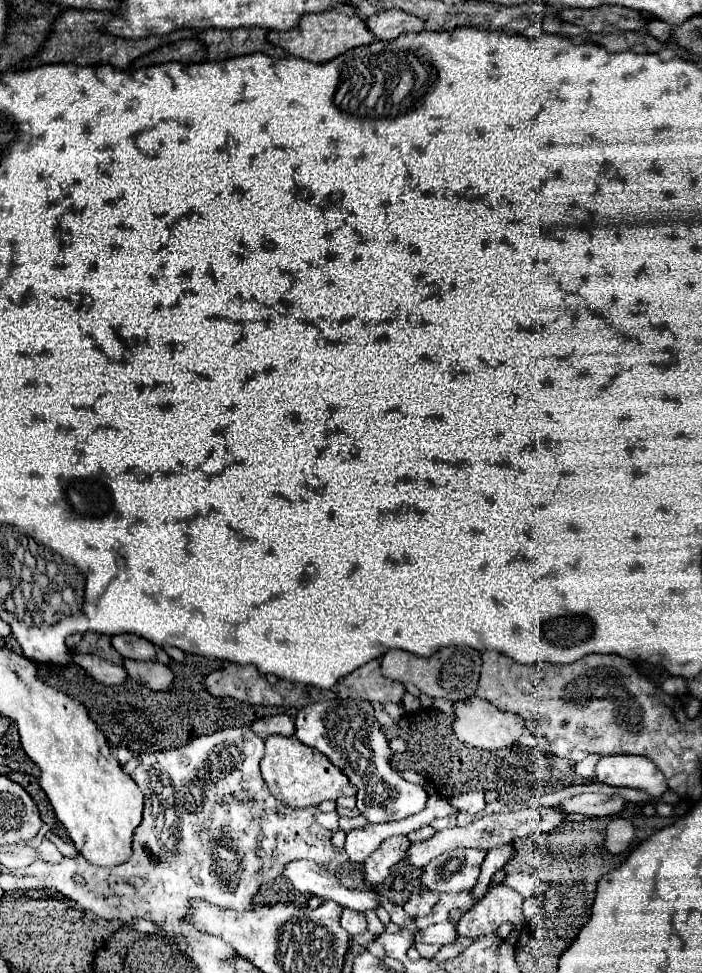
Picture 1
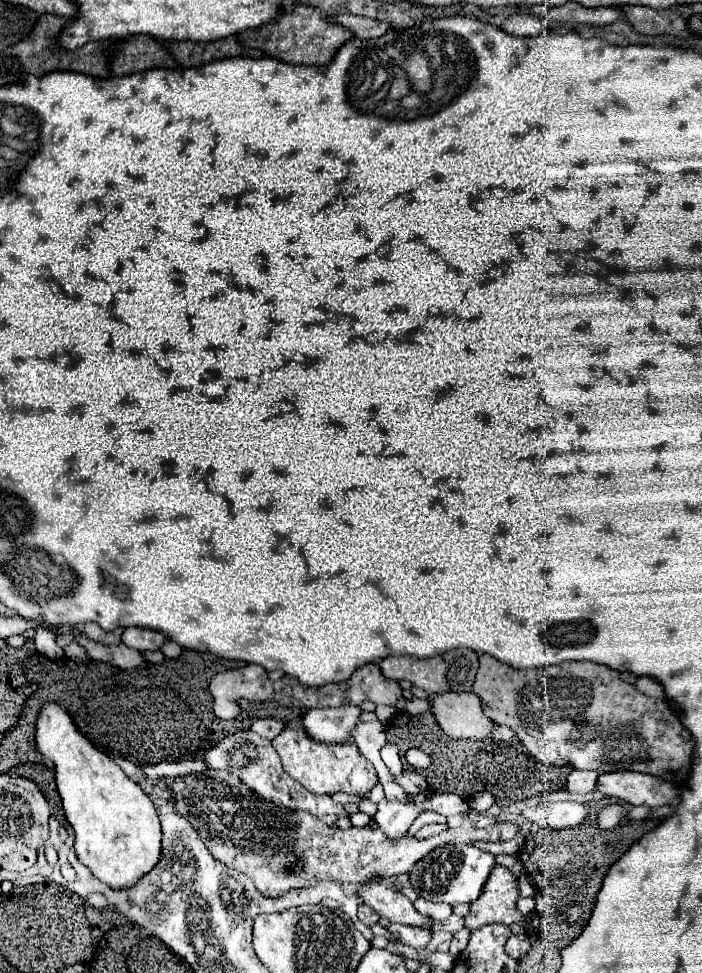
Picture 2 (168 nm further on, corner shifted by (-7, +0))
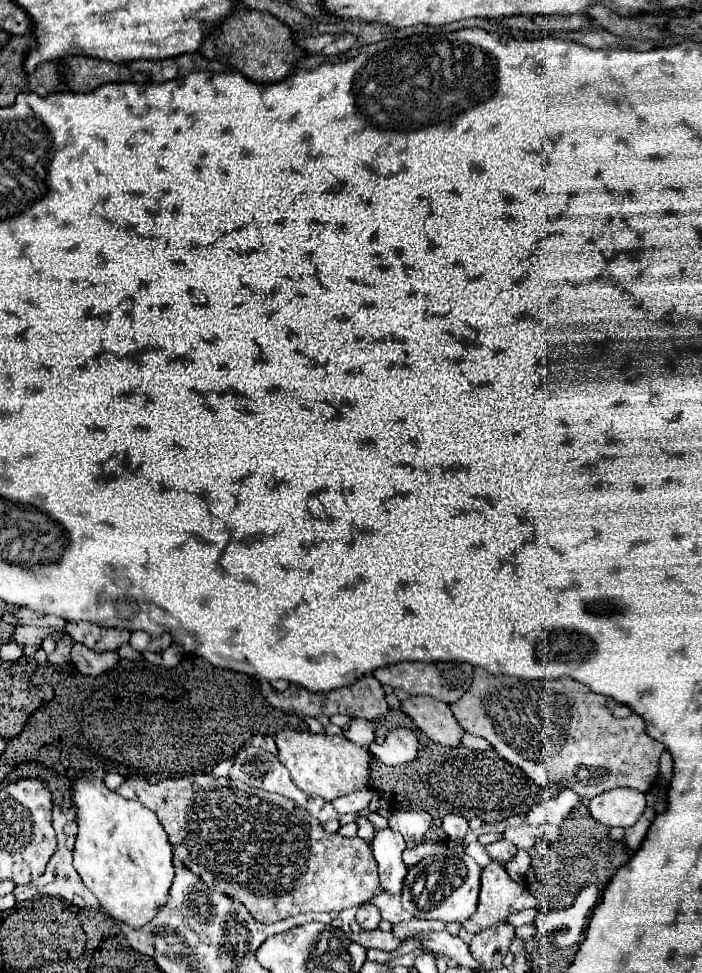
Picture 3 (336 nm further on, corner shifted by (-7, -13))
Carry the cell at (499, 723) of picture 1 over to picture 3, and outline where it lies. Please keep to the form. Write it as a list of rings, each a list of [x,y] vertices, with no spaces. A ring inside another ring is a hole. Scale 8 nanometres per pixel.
[[[409,696],[401,700],[401,710],[423,730],[433,742],[441,746],[459,746],[461,744],[461,726],[453,718],[449,706],[429,696]]]

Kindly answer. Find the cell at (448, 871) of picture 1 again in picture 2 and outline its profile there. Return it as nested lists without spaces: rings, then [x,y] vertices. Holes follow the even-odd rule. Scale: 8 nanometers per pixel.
[[[443,845],[433,849],[429,857],[423,857],[409,875],[411,887],[419,897],[425,897],[427,901],[443,901],[449,905],[455,903],[473,903],[489,877],[489,873],[495,867],[495,855],[489,851],[483,851],[475,845]]]

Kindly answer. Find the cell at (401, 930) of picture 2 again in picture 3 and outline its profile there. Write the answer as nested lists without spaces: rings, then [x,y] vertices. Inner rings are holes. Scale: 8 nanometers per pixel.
[[[371,930],[371,932],[359,932],[359,934],[349,934],[349,940],[361,944],[363,948],[377,948],[377,950],[385,950],[385,952],[393,952],[399,948],[399,940],[391,934],[391,932],[383,932],[383,930]]]

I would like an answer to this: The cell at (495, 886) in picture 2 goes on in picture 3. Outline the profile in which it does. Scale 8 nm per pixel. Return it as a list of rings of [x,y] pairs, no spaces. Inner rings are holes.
[[[489,862],[483,870],[481,870],[481,892],[479,892],[479,904],[475,914],[463,922],[463,928],[471,934],[477,934],[477,930],[483,930],[485,926],[495,926],[507,920],[509,914],[525,910],[525,908],[539,908],[539,900],[527,892],[527,888],[523,884],[517,884],[509,878],[509,874],[505,872],[503,864],[499,862]]]

